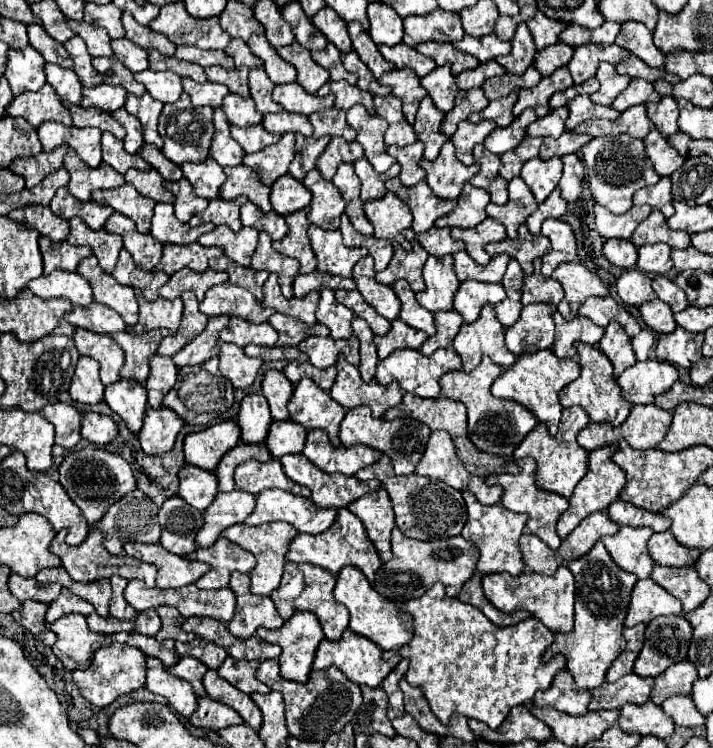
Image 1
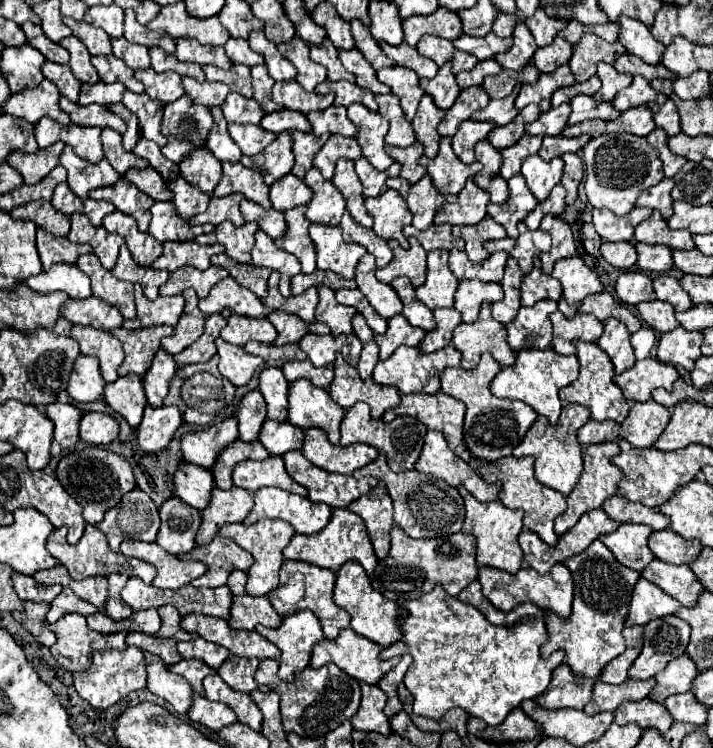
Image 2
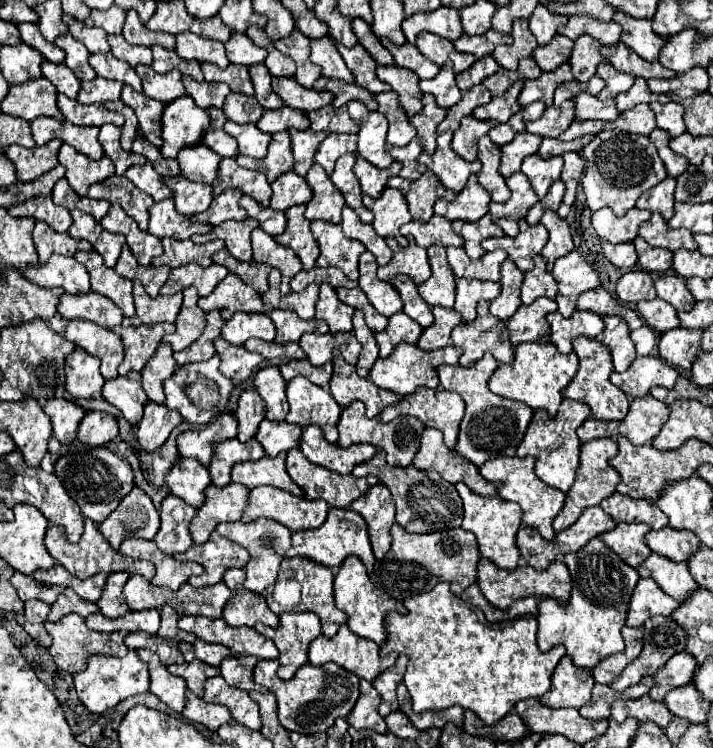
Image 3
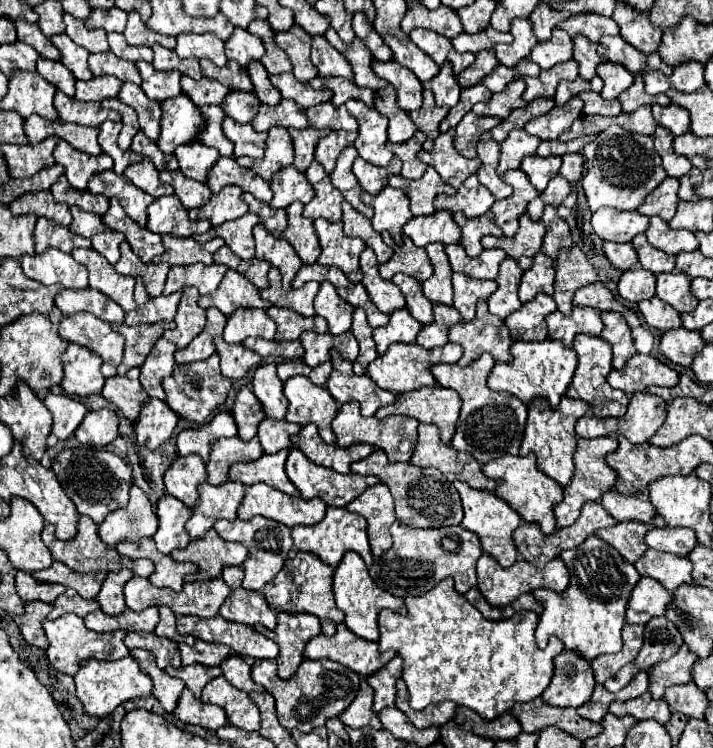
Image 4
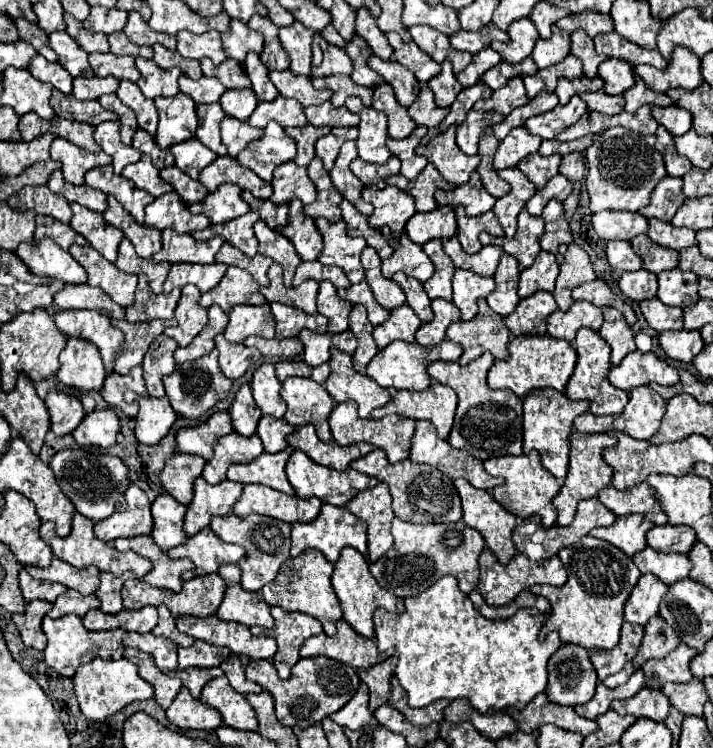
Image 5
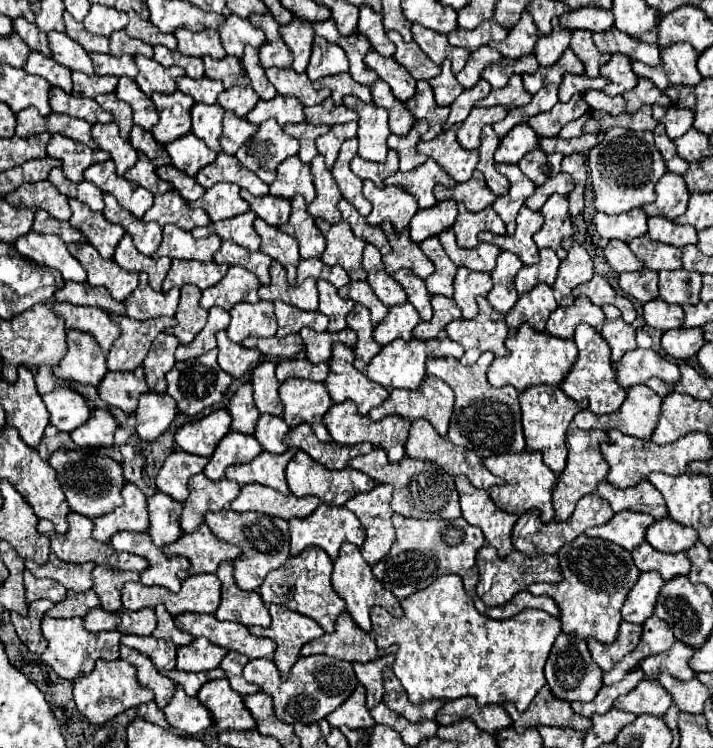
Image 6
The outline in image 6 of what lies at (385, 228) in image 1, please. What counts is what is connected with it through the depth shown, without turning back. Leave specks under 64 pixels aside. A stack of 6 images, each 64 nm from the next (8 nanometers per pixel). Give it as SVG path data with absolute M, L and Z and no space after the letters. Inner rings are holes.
M364 180L364 196L372 204L372 212L366 216L366 220L374 226L382 224L384 220L390 220L400 232L408 228L412 216L418 212L416 198L398 186L376 188L372 182Z

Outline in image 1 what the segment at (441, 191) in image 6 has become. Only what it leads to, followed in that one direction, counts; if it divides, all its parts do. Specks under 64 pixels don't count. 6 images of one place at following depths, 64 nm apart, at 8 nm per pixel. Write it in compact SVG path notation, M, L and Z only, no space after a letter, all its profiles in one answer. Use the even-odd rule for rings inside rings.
M470 182L464 184L464 190L458 196L458 204L452 212L436 220L436 226L460 226L460 228L472 228L480 224L486 214L486 204L490 202L490 196L482 188L474 188Z

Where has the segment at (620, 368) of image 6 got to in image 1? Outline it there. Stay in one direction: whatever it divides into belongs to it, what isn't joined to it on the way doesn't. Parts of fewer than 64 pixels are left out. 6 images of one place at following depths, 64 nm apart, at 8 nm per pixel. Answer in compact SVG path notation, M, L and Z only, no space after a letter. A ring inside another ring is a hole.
M646 360L626 368L616 380L622 388L622 396L630 404L650 404L658 394L672 388L678 380L678 370L668 362Z

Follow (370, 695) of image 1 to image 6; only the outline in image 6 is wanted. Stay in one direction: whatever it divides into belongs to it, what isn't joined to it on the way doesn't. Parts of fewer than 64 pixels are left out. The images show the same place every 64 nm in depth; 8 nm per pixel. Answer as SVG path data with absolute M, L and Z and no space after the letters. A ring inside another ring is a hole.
M362 684L356 686L356 692L352 692L352 696L340 704L340 708L336 708L336 712L330 712L326 716L328 724L334 728L340 726L348 726L348 728L368 728L374 726L376 722L372 720L368 708L366 708L366 690Z

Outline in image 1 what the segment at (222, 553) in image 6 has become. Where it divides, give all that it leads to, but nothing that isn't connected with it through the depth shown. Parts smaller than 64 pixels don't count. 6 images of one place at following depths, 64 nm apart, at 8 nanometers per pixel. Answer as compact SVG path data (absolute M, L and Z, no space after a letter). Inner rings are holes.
M222 536L216 540L214 546L198 548L188 558L206 562L210 566L210 570L200 580L196 580L196 586L206 588L206 590L224 588L228 586L232 572L238 570L238 572L248 574L256 566L256 558L248 550L240 548L238 544L232 544L230 540Z

